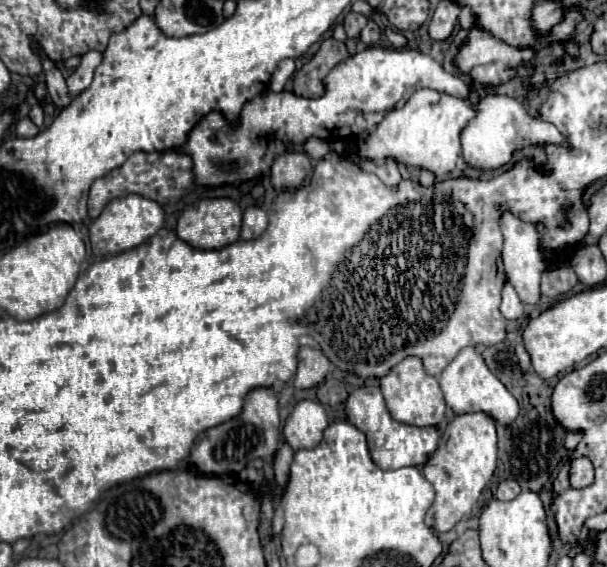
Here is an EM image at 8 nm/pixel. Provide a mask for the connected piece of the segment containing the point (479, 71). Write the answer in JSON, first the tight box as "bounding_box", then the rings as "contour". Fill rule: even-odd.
{"bounding_box":[455,28,533,84],"contour":[[[473,28],[469,32],[469,42],[457,54],[455,64],[461,72],[467,72],[473,82],[479,84],[501,84],[513,78],[519,62],[529,62],[533,58],[533,50],[505,46],[505,42],[497,42],[485,30]]]}

